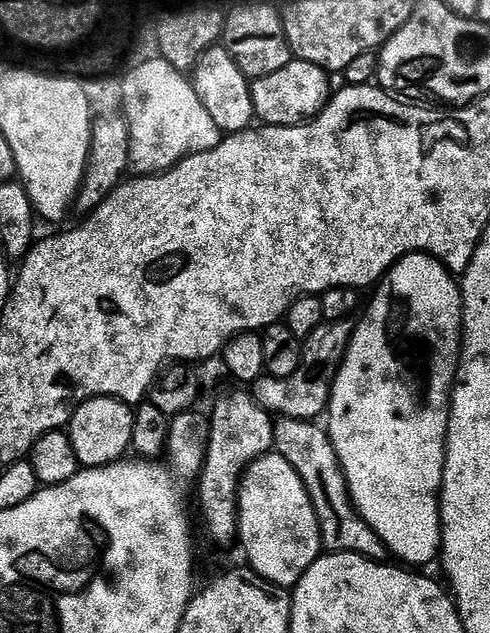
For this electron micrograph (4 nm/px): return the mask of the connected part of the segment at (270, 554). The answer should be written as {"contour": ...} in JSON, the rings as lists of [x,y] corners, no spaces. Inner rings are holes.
{"contour":[[[270,454],[260,456],[245,469],[244,476],[240,477],[237,489],[237,530],[239,544],[245,547],[245,556],[248,567],[258,572],[267,582],[275,582],[275,586],[291,590],[307,574],[310,566],[322,555],[321,527],[317,521],[317,511],[309,497],[309,491],[301,481],[301,476],[287,462],[287,458]]]}

